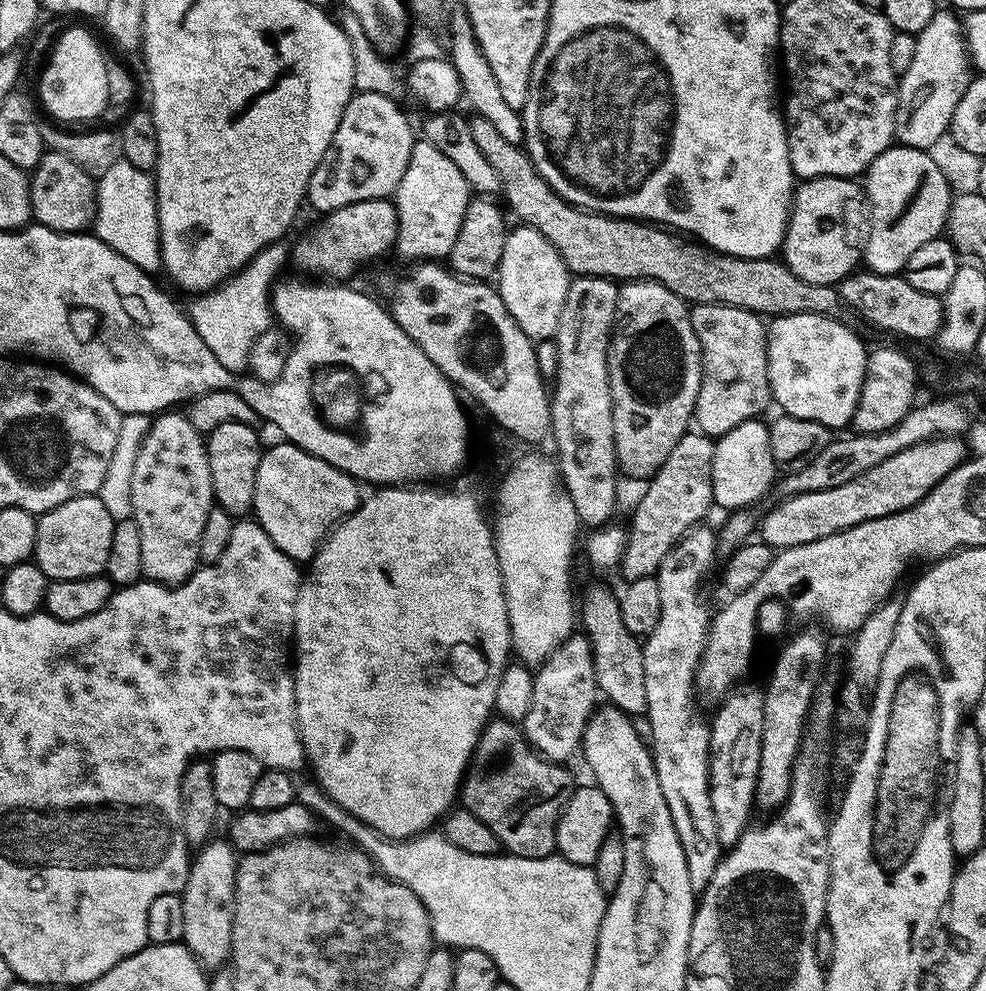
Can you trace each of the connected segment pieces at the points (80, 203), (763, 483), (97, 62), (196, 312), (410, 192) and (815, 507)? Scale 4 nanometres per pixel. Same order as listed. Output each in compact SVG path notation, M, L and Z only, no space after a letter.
M45 151L30 172L32 220L55 232L87 233L96 223L96 180L66 154Z
M757 418L734 426L722 434L714 443L712 463L712 498L715 507L727 510L748 510L755 500L760 500L768 491L773 491L778 469L770 454L770 434L768 424Z
M68 28L60 37L57 38L56 45L53 46L52 53L48 56L48 65L45 66L44 73L40 76L40 100L44 103L45 110L49 112L45 113L47 113L53 121L68 122L64 120L95 120L96 122L101 119L104 108L109 104L107 96L106 62L104 61L105 55L105 49L100 49L99 42L96 41L95 38L92 37L84 28Z
M285 238L275 240L270 246L258 250L250 262L233 274L217 288L209 292L199 293L192 305L187 305L186 311L192 320L194 330L198 330L198 338L206 342L208 352L222 362L224 368L237 374L248 368L250 350L254 342L274 324L272 310L272 289L281 279L280 271L289 267L293 241Z
M423 138L417 139L412 148L410 162L406 166L406 174L402 174L402 182L398 182L394 193L394 203L398 210L398 238L395 255L400 255L408 262L440 262L454 250L454 242L458 242L458 230L462 230L462 218L466 218L466 206L470 199L470 189L466 178L462 178L462 170Z
M935 436L933 440L918 442L894 454L894 458L886 458L886 462L878 462L878 466L866 470L866 474L858 474L858 478L850 478L850 482L845 482L842 486L834 486L834 490L814 490L781 499L779 501L781 504L765 520L763 517L759 521L759 539L769 544L774 550L802 546L806 542L818 542L818 538L830 538L830 534L850 530L862 522L870 522L874 518L882 518L907 508L913 508L919 500L926 498L926 494L930 494L933 486L942 482L942 478L946 478L946 474L950 474L959 464L964 463L966 459L964 442L959 436Z

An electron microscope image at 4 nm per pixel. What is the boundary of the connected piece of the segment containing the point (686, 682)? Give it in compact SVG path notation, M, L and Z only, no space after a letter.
M705 526L691 528L662 558L662 566L656 571L658 582L658 598L662 601L662 614L658 618L658 626L648 633L642 647L644 657L642 666L646 673L646 728L652 732L650 751L654 770L658 774L658 786L662 786L662 794L666 798L666 806L670 806L670 818L674 822L674 830L678 830L678 842L682 842L682 854L686 854L686 871L690 874L690 886L697 894L704 891L714 878L714 870L720 865L722 845L718 838L718 825L714 822L714 809L710 806L710 724L702 713L696 709L698 693L696 690L696 672L704 653L704 644L708 641L710 627L710 611L704 601L704 592L700 587L704 579L712 572L718 553L718 536Z

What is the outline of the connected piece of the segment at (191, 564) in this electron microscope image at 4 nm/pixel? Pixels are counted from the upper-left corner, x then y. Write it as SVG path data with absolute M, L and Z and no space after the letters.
M180 410L161 412L148 425L148 433L138 450L138 462L134 462L134 474L130 478L132 499L131 519L138 522L142 542L143 579L159 584L175 586L189 580L201 567L198 545L202 542L202 529L206 514L214 506L208 446L199 427Z

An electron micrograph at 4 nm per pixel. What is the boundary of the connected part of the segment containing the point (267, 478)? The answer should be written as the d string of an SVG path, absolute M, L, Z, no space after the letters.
M279 443L273 448L265 447L258 462L258 482L254 482L254 502L252 503L254 516L266 530L266 534L270 534L274 546L282 550L282 554L286 554L291 560L297 562L308 562L320 549L325 536L360 504L361 485L350 474L330 466L330 462L322 462L322 458L302 450L298 445Z

